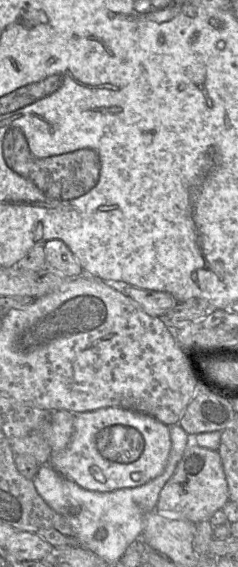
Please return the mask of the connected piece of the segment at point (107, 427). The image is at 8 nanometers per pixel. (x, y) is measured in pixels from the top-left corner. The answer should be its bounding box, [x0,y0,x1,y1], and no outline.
[49,408,170,493]

